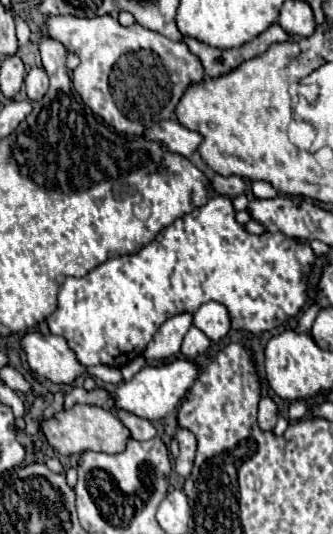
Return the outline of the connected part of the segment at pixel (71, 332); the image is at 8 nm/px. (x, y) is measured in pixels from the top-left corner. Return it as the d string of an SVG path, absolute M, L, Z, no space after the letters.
M213 194L203 206L163 228L135 254L109 258L83 278L67 278L57 296L57 310L47 318L47 324L53 334L67 340L69 348L77 352L77 362L85 368L97 364L121 368L143 354L155 330L167 318L181 312L195 312L209 300L227 306L231 326L235 330L259 334L281 326L285 320L295 316L307 300L305 276L309 274L313 260L315 254L309 244L299 244L283 234L265 232L261 236L253 236L245 232L245 228L235 220L231 198Z

